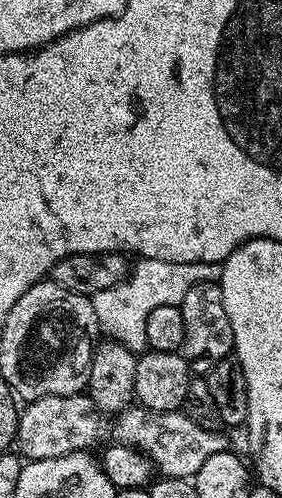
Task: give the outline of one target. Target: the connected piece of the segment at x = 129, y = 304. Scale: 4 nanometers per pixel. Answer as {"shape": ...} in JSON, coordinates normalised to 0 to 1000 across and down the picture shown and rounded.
{"shape":[[[507,518],[486,520],[479,528],[433,566],[390,574],[390,582],[355,582],[319,600],[351,665],[379,681],[415,683],[465,707],[507,711],[528,705],[518,687],[518,639],[532,639],[532,622],[560,622],[560,614],[631,614],[645,598],[660,598],[660,582],[674,582],[674,574],[713,570],[720,562],[777,564],[784,532],[621,530]]]}

